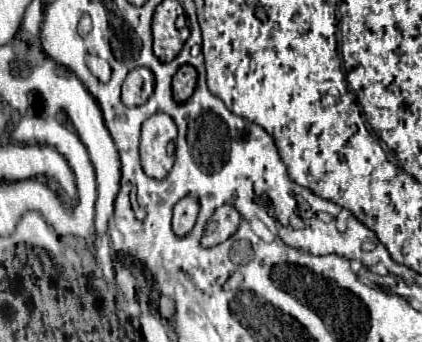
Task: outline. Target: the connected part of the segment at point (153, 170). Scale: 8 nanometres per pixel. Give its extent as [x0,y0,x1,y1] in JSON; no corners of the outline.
[140,112,176,180]

